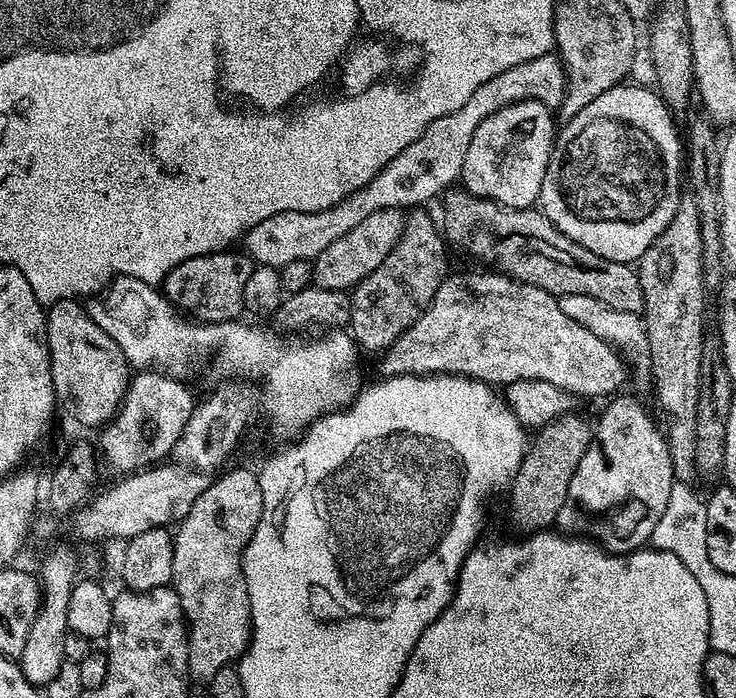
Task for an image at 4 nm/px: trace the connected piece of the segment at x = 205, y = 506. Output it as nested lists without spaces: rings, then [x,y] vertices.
[[[236,468],[233,472],[227,472],[220,474],[225,476],[217,475],[209,483],[208,489],[200,495],[198,502],[190,506],[190,514],[186,514],[186,518],[179,521],[172,541],[174,566],[170,587],[178,594],[185,621],[191,625],[188,630],[188,670],[193,681],[212,681],[218,670],[239,661],[252,638],[250,602],[240,563],[244,560],[244,548],[248,539],[252,537],[262,518],[264,499],[260,489],[260,477],[255,471]]]

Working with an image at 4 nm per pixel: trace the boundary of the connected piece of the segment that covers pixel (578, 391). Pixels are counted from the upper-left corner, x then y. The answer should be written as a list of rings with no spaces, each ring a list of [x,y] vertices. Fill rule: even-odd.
[[[488,270],[480,271],[484,272],[468,272],[465,276],[449,274],[444,277],[442,286],[438,286],[438,294],[434,294],[434,302],[424,311],[422,318],[418,318],[418,322],[414,322],[414,326],[410,326],[410,330],[406,330],[401,334],[401,336],[383,353],[382,359],[384,359],[384,361],[380,364],[381,373],[379,374],[381,377],[468,376],[472,380],[482,380],[489,386],[497,386],[496,384],[516,384],[519,380],[529,380],[529,382],[545,380],[546,382],[552,383],[557,388],[560,388],[561,391],[571,394],[573,397],[576,395],[604,396],[603,398],[608,398],[613,394],[619,393],[621,389],[623,389],[620,387],[623,386],[624,379],[627,378],[629,372],[623,355],[621,355],[617,349],[610,347],[605,340],[598,338],[598,334],[586,330],[586,326],[574,322],[574,318],[569,318],[568,315],[562,314],[562,306],[557,297],[551,296],[549,292],[542,290],[538,286],[521,284],[519,280],[513,280],[510,276],[493,274]]]

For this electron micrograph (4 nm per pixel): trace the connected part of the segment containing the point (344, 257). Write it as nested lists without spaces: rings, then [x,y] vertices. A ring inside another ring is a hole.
[[[399,208],[378,210],[370,214],[370,218],[362,218],[362,222],[358,222],[354,230],[342,234],[338,242],[330,242],[330,246],[326,246],[326,250],[322,250],[322,254],[318,254],[313,263],[312,278],[315,287],[345,293],[355,288],[358,282],[362,282],[362,278],[386,262],[386,254],[390,254],[390,250],[394,250],[402,238],[405,219],[405,213]]]

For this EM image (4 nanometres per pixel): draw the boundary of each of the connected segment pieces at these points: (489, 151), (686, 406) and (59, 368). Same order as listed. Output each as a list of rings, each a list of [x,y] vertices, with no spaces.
[[[523,100],[490,114],[484,119],[482,126],[474,130],[474,138],[470,138],[470,150],[466,150],[466,162],[460,171],[463,187],[471,195],[482,196],[485,200],[495,200],[496,203],[504,204],[508,208],[526,208],[535,205],[540,198],[540,179],[544,176],[544,170],[540,166],[532,167],[536,163],[539,165],[542,157],[547,158],[552,155],[554,143],[552,116],[554,120],[553,109],[547,108],[537,100]]]
[[[692,198],[681,199],[678,210],[674,214],[674,218],[670,218],[670,226],[666,226],[666,230],[662,230],[662,234],[658,239],[648,247],[643,256],[638,261],[638,271],[640,281],[642,282],[642,298],[644,299],[644,310],[642,319],[644,322],[644,333],[648,336],[648,354],[652,357],[652,366],[650,369],[651,379],[656,379],[656,400],[660,403],[662,411],[668,415],[668,428],[666,426],[666,439],[668,441],[668,449],[670,450],[670,458],[672,459],[672,475],[677,481],[692,482],[697,479],[696,459],[694,458],[694,446],[696,445],[696,415],[698,414],[698,386],[702,369],[703,344],[706,337],[704,331],[704,294],[706,287],[703,280],[703,248],[702,248],[702,226],[699,224],[698,206]]]
[[[79,299],[59,300],[46,312],[48,353],[56,399],[74,419],[93,430],[115,416],[124,401],[130,379],[130,365],[118,342],[88,316]]]

